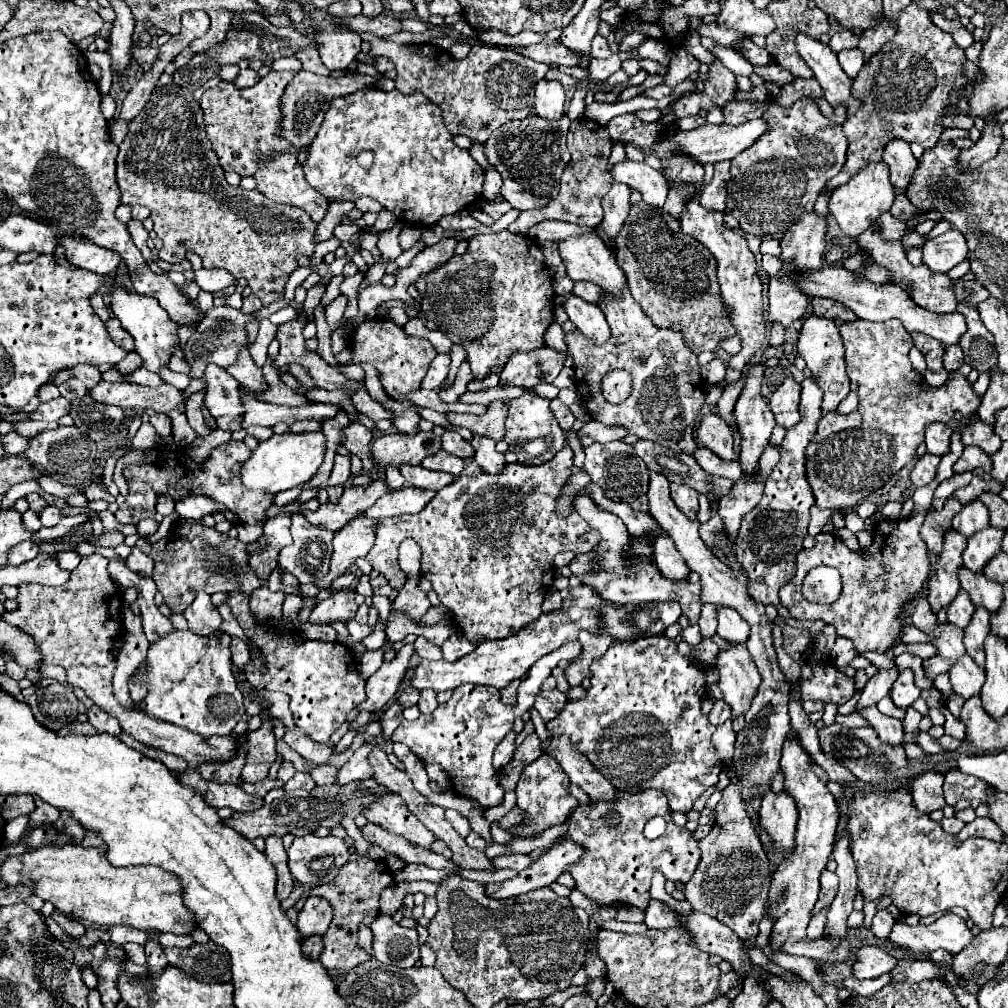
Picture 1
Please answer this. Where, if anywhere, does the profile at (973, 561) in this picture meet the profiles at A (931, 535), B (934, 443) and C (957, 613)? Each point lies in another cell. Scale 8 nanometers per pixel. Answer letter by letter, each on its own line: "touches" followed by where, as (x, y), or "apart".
A: apart
B: apart
C: apart

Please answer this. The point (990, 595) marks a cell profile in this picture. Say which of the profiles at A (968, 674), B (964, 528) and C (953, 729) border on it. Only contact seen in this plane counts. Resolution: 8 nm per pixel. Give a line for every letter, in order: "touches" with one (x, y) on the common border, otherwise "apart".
A: apart
B: apart
C: apart

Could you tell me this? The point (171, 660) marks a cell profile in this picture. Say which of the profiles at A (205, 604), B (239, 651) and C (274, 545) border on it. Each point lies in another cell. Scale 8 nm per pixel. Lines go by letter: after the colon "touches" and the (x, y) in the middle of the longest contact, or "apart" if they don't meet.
A: touches (197, 634)
B: touches (230, 650)
C: apart

